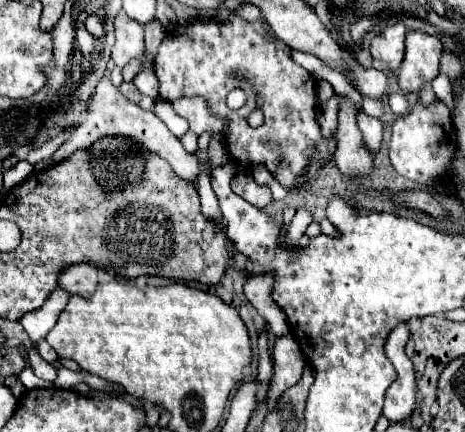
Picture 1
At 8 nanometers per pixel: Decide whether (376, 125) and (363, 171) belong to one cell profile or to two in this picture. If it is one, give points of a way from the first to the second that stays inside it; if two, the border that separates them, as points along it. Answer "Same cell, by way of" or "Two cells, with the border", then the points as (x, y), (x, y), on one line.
Two cells, with the border (360, 111), (356, 115), (356, 123), (359, 127), (359, 130), (361, 131), (361, 136), (365, 148), (367, 148), (367, 150), (373, 156)

